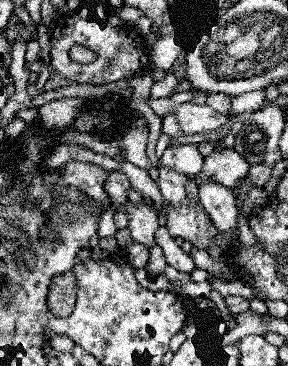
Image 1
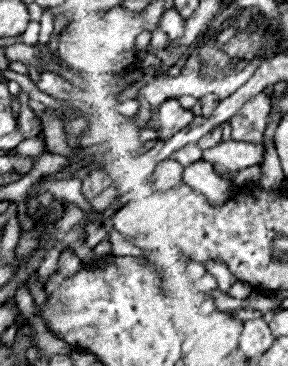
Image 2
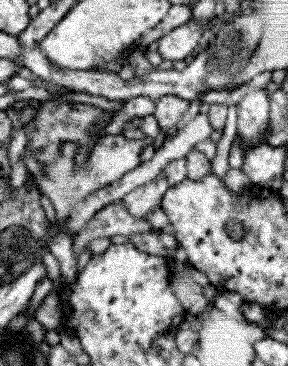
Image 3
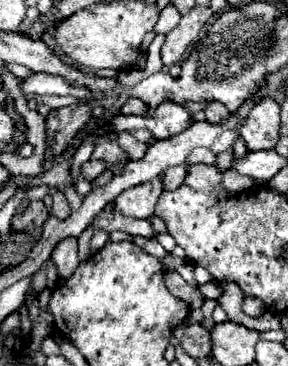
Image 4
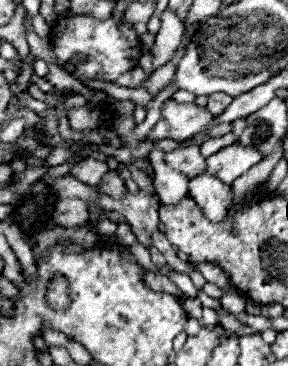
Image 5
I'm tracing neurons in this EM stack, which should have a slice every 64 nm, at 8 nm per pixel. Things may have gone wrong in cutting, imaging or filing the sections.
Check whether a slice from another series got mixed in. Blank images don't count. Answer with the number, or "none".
none

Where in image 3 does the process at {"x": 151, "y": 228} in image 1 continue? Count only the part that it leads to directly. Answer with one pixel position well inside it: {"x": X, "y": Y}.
{"x": 143, "y": 200}

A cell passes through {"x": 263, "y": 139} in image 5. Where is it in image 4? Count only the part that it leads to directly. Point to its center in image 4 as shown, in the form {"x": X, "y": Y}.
{"x": 263, "y": 133}

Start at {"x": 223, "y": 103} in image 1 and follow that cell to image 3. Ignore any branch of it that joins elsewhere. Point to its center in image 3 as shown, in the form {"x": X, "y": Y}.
{"x": 217, "y": 114}

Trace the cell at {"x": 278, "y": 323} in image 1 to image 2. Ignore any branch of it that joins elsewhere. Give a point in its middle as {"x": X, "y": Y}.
{"x": 226, "y": 304}

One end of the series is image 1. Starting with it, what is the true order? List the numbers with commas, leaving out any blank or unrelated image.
1, 5, 2, 4, 3

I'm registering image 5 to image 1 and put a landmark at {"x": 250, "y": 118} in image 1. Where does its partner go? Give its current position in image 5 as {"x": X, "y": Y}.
{"x": 255, "y": 114}

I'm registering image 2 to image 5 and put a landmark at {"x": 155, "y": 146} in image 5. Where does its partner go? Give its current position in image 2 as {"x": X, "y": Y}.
{"x": 154, "y": 144}

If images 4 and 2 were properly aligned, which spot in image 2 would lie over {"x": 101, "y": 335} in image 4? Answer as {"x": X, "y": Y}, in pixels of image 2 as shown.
{"x": 116, "y": 335}

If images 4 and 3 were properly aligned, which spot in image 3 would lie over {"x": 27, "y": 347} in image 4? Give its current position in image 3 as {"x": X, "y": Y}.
{"x": 36, "y": 344}

